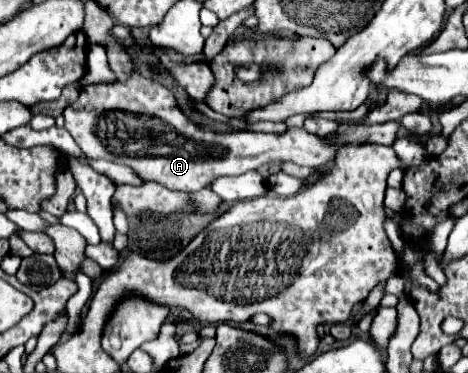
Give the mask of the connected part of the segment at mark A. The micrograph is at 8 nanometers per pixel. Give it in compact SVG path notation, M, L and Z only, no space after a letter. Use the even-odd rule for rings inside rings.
M130 72L126 82L82 86L76 102L64 110L66 130L90 158L104 158L132 166L144 182L158 182L168 190L196 192L220 176L240 176L262 164L292 160L300 166L328 166L334 146L308 134L304 128L288 128L286 134L260 134L252 130L216 132L212 126L198 126L178 106L178 100L164 84L144 78L144 72Z

